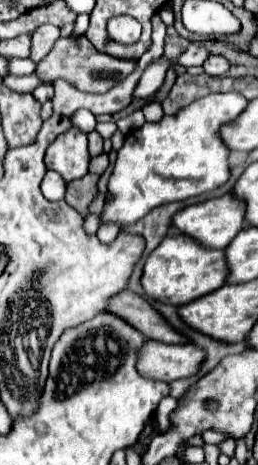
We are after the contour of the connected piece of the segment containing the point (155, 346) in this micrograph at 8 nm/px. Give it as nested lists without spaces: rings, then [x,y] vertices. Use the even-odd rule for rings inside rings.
[[[148,341],[142,347],[138,371],[148,379],[170,383],[196,375],[204,359],[206,351],[196,345],[166,345],[160,341]]]

